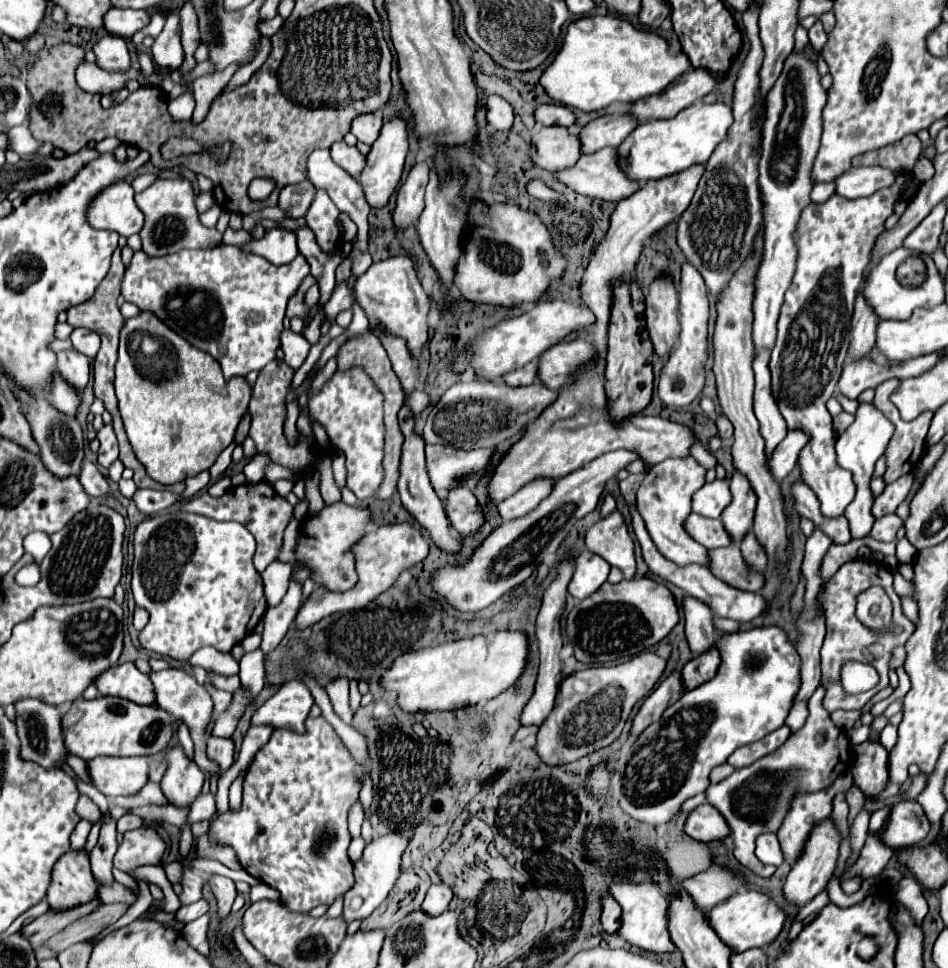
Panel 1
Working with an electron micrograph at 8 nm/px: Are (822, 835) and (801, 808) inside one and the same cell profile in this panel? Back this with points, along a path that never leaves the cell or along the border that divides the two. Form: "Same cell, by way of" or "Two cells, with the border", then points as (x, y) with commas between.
Two cells, with the border (792, 865), (804, 850), (804, 843), (807, 843), (808, 835), (811, 835), (812, 829), (815, 829), (824, 819), (831, 817)

